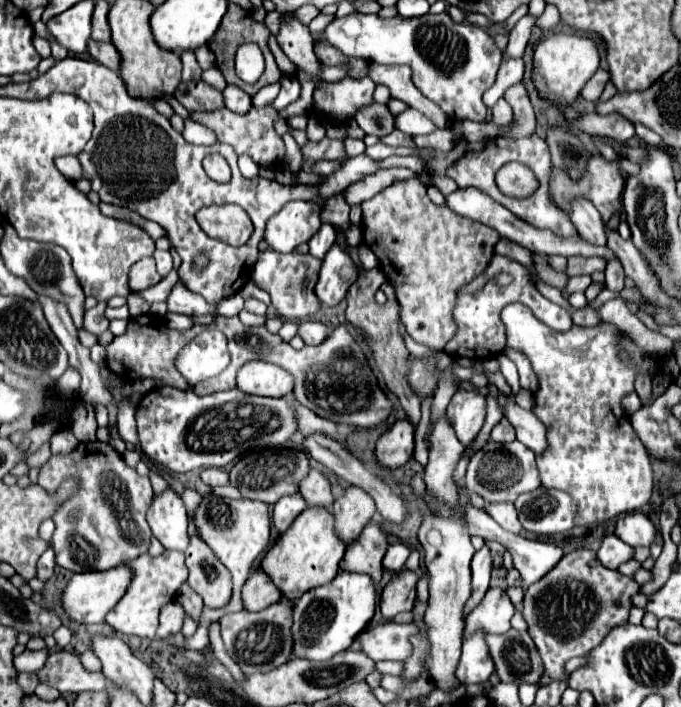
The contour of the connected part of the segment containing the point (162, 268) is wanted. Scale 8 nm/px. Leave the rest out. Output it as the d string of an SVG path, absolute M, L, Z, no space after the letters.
M156 250L154 252L154 260L156 260L156 270L162 274L162 278L166 278L168 272L172 270L172 256L170 256L170 252Z

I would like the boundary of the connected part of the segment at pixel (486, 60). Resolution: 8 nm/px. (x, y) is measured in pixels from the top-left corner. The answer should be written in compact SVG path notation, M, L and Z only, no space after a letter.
M448 12L442 14L424 14L418 18L378 18L376 14L350 14L346 18L336 18L330 22L330 26L316 38L316 42L326 42L340 50L348 58L364 58L368 62L378 64L406 64L412 68L412 82L414 86L432 102L436 102L450 118L456 120L474 120L484 122L486 120L486 106L482 102L482 94L492 86L496 80L496 72L500 68L500 50L492 42L492 38L474 24L456 24L448 16Z

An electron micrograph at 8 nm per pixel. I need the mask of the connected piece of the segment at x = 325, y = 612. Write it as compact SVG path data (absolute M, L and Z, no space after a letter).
M338 572L330 584L314 588L292 606L294 658L330 660L334 654L350 648L354 638L368 626L376 608L376 590L366 574Z

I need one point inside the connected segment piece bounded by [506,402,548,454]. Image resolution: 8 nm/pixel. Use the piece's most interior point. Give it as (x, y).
(529, 430)

